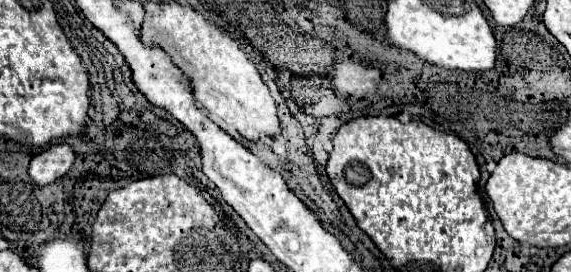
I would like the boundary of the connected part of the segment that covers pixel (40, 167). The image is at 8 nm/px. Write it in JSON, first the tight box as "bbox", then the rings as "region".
{"bbox":[29,145,75,187],"region":[[[53,145],[47,151],[35,155],[29,163],[29,177],[35,185],[45,187],[59,181],[73,165],[75,153],[69,145]]]}

